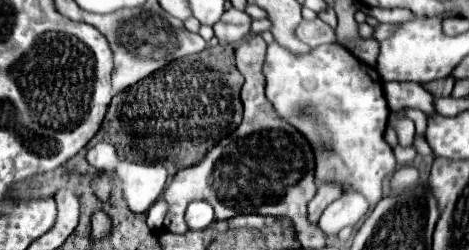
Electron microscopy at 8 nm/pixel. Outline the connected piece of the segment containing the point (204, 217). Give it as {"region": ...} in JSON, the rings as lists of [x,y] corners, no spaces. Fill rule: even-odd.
{"region":[[[192,201],[186,209],[186,223],[194,231],[202,231],[214,223],[214,209],[208,201]]]}

